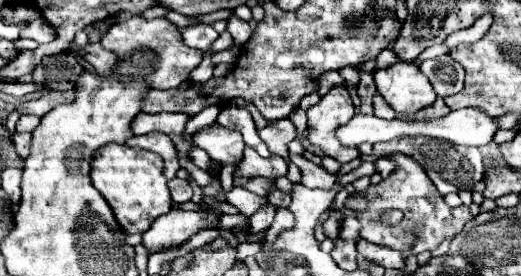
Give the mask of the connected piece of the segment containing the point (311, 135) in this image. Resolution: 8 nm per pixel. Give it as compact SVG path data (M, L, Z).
M344 85L332 87L316 105L308 111L308 141L324 149L324 153L340 163L356 159L358 149L342 147L334 137L334 129L342 123L348 123L354 117L354 105Z

